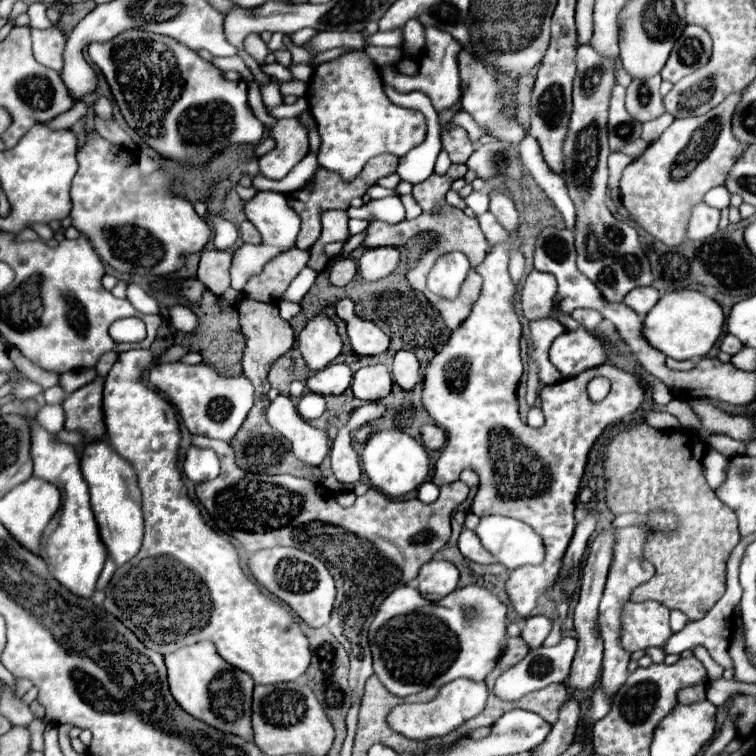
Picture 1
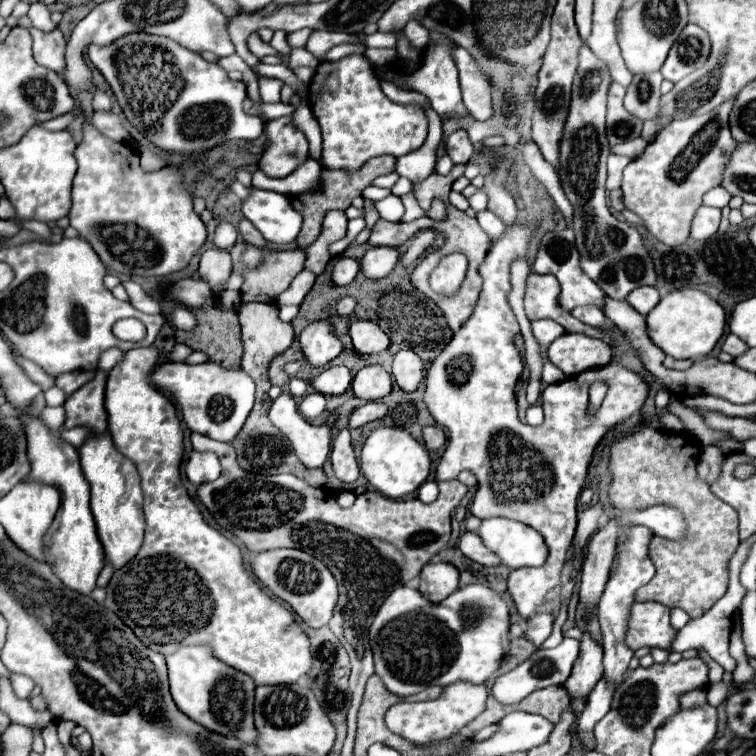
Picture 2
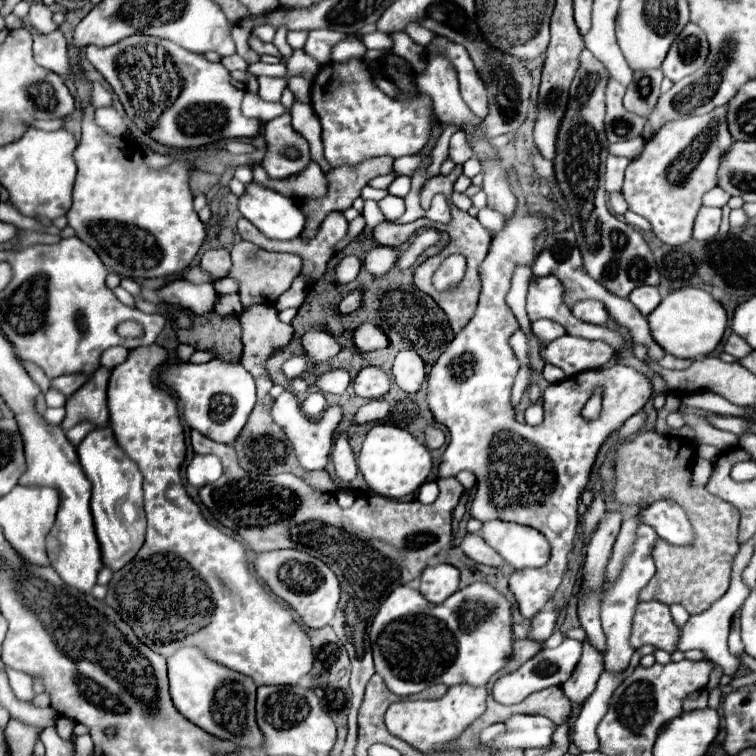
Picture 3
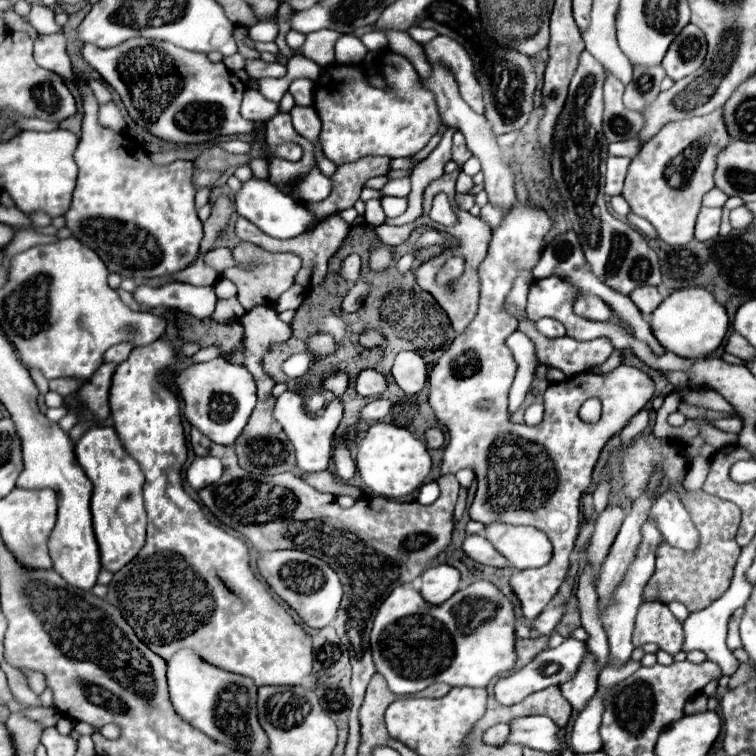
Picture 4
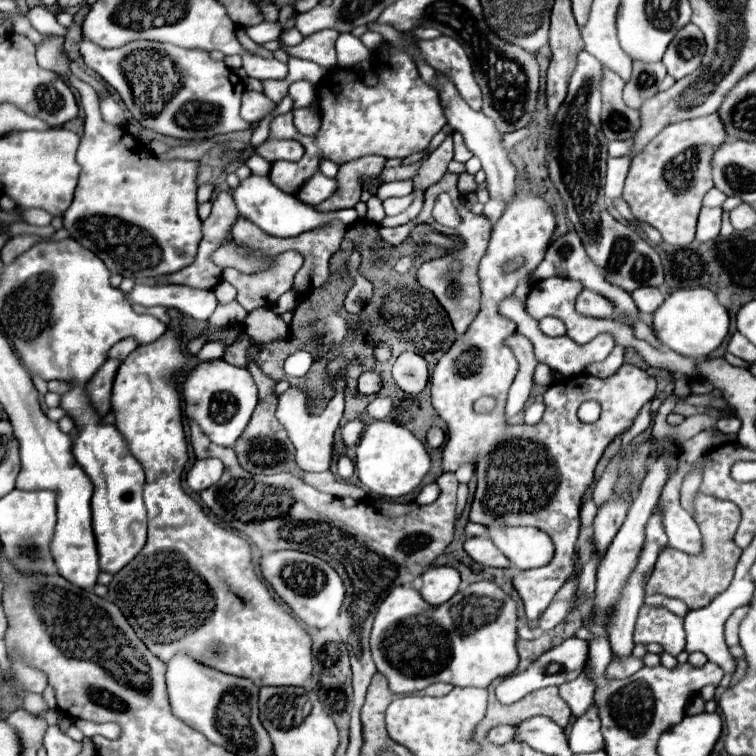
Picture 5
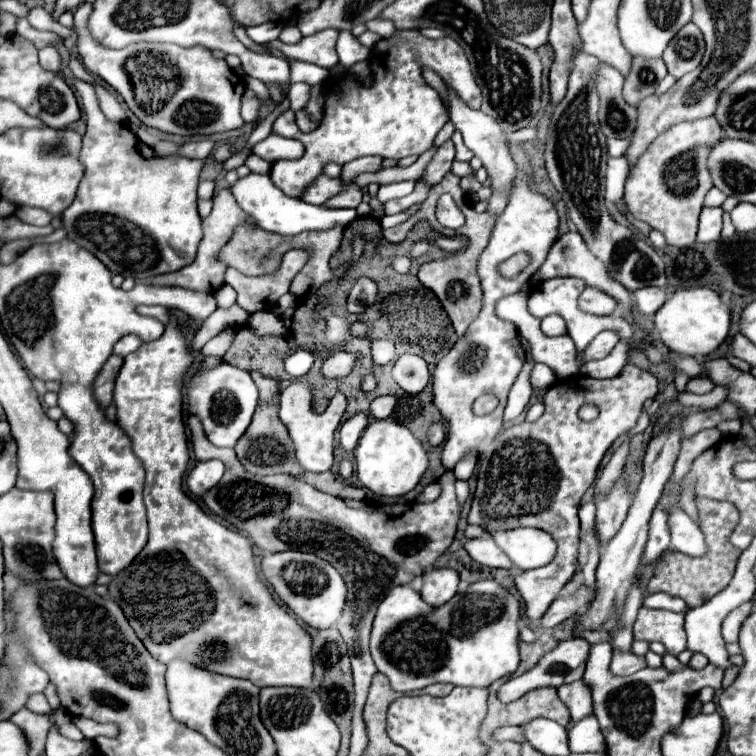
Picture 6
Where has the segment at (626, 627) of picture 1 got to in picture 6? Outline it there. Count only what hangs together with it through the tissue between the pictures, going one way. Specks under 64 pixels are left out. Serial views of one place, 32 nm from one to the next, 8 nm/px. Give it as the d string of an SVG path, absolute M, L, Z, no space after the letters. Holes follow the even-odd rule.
M642 606L634 624L634 640L662 642L668 654L678 656L682 650L686 650L684 614Z

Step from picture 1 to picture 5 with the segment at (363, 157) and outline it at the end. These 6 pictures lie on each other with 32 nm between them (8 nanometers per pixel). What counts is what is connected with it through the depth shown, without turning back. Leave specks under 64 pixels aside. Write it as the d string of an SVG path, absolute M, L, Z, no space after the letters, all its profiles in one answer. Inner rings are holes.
M384 44L374 62L378 66L378 86L370 88L364 84L360 72L348 68L334 68L322 78L318 92L318 110L322 118L322 126L314 138L302 136L294 124L292 114L280 114L270 122L270 138L294 138L304 146L304 156L298 162L276 160L270 168L270 180L284 188L284 192L294 194L300 184L304 184L316 170L320 158L328 158L332 162L346 164L350 160L358 160L362 156L384 156L384 158L406 158L410 154L422 152L432 136L435 136L446 123L441 123L443 110L438 103L438 95L424 80L420 78L416 64L412 58Z

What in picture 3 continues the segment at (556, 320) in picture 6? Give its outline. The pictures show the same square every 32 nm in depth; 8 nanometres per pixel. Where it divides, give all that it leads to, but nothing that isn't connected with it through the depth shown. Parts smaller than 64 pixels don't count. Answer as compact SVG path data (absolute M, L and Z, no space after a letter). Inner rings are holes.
M540 319L532 322L532 332L536 334L536 338L540 338L546 344L566 333L562 325L550 319Z

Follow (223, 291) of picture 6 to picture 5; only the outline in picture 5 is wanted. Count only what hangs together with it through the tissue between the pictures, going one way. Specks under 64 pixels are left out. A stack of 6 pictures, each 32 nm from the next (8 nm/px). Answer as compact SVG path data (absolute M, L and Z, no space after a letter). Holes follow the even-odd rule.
M222 280L222 282L214 288L214 292L218 294L218 302L230 302L230 300L236 298L236 296L234 296L234 288L232 288L226 280Z

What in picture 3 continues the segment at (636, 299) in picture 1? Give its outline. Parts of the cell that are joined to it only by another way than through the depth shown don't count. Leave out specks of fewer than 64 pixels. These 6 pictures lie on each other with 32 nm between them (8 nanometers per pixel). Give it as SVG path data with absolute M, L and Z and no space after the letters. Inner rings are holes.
M640 286L630 292L628 300L642 312L642 316L648 316L660 304L662 296L656 286Z

